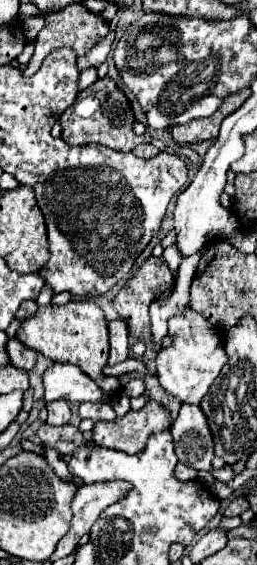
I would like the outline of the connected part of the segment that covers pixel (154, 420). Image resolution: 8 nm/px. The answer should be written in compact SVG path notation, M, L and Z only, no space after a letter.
M151 399L143 409L129 411L115 421L97 421L93 427L93 441L99 447L133 455L137 451L143 451L149 435L167 431L169 427L169 409Z

